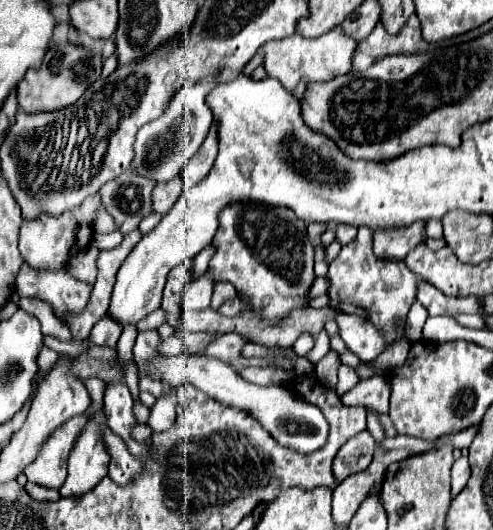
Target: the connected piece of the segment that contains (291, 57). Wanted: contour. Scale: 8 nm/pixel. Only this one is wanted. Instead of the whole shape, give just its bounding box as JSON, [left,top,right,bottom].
[263,29,357,99]

